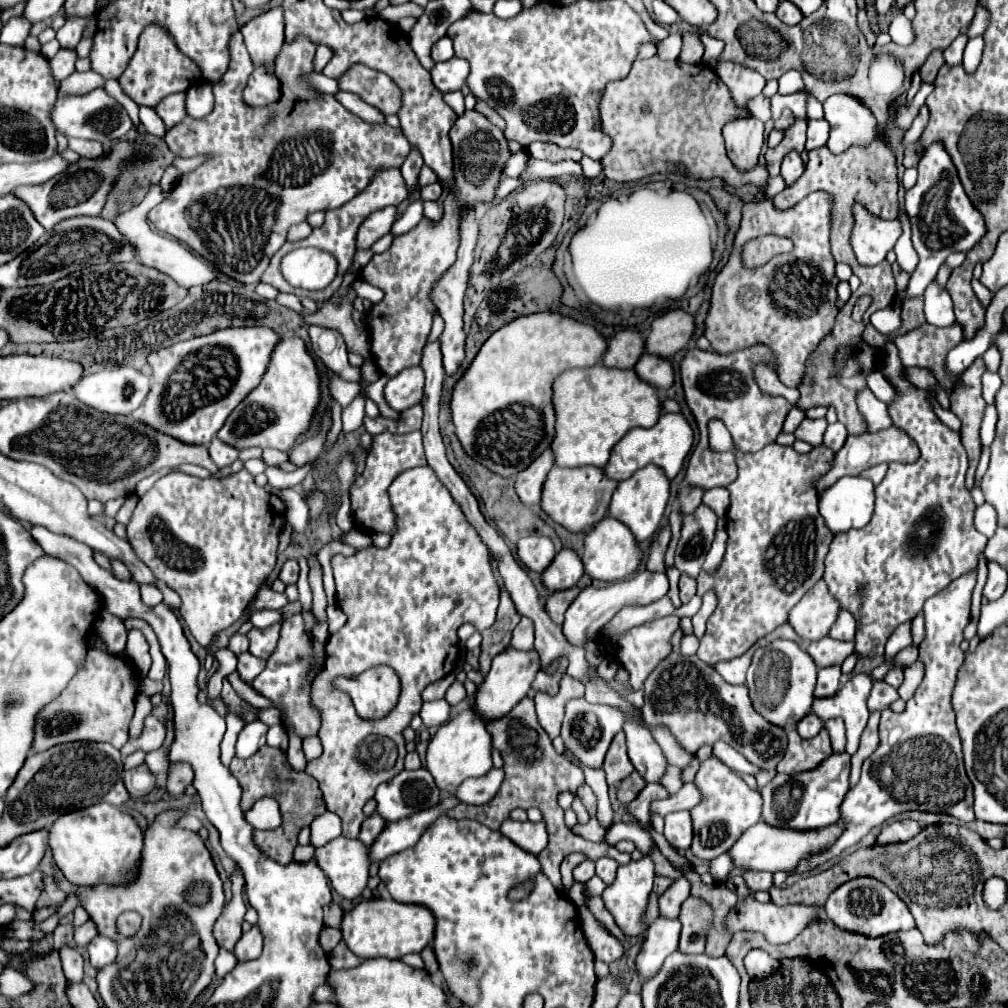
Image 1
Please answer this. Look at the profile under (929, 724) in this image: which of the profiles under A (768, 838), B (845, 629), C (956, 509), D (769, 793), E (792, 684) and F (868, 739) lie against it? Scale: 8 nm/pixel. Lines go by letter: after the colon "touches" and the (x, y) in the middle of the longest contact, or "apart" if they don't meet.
A: touches (826, 848)
B: apart
C: touches (945, 587)
D: touches (842, 802)
E: apart
F: touches (872, 752)

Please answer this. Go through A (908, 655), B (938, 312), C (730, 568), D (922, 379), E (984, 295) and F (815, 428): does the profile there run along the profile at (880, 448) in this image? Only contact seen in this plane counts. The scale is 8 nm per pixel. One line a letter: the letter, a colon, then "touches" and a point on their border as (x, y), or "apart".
A: apart
B: apart
C: touches (822, 474)
D: apart
E: apart
F: apart

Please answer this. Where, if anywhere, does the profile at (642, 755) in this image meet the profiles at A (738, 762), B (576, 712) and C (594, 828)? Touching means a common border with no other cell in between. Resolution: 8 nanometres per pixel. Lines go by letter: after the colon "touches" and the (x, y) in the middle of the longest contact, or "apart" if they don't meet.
A: apart
B: touches (626, 723)
C: apart

